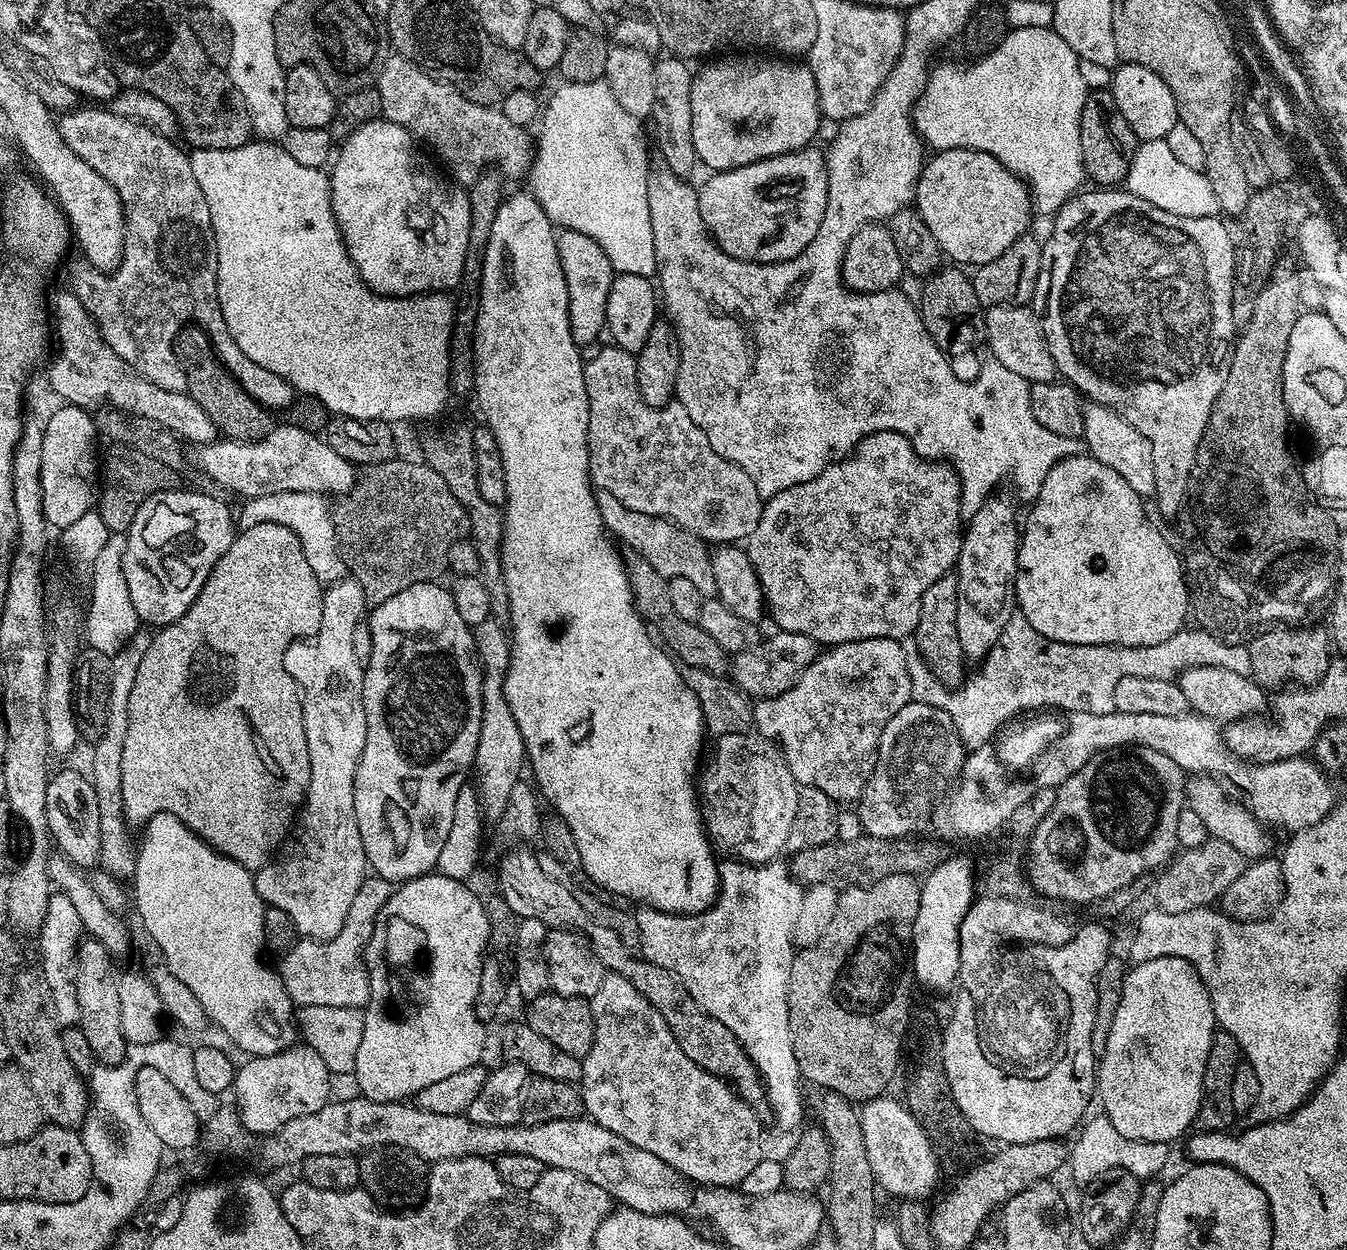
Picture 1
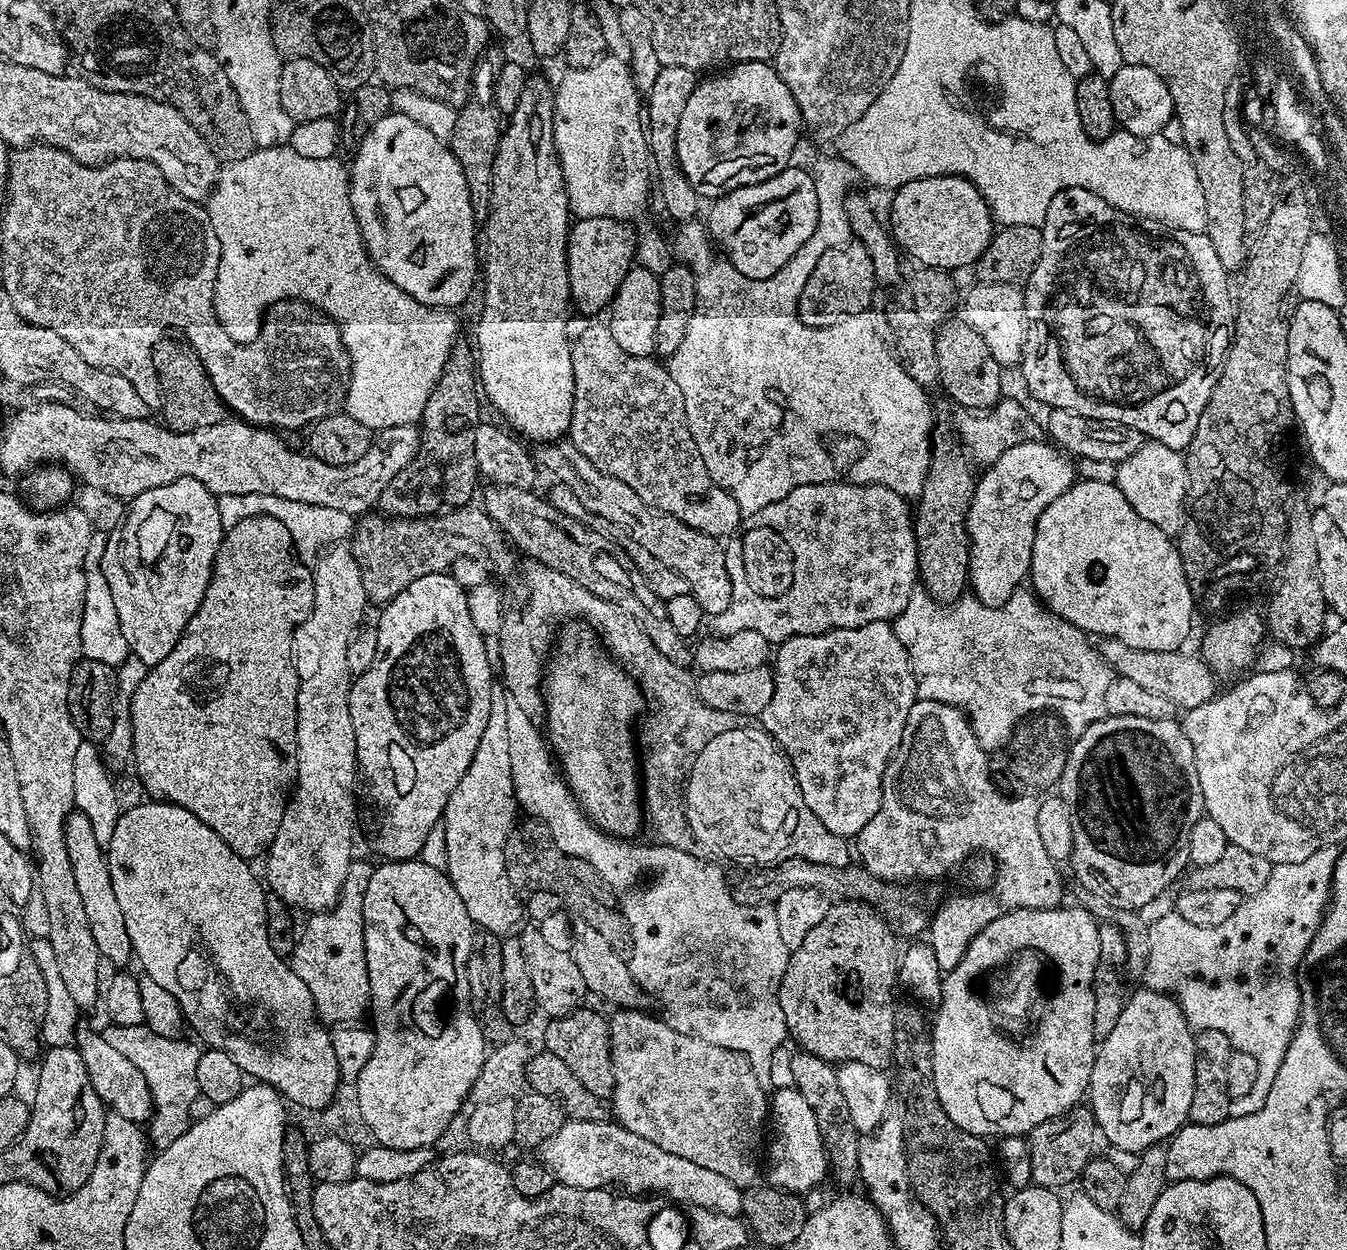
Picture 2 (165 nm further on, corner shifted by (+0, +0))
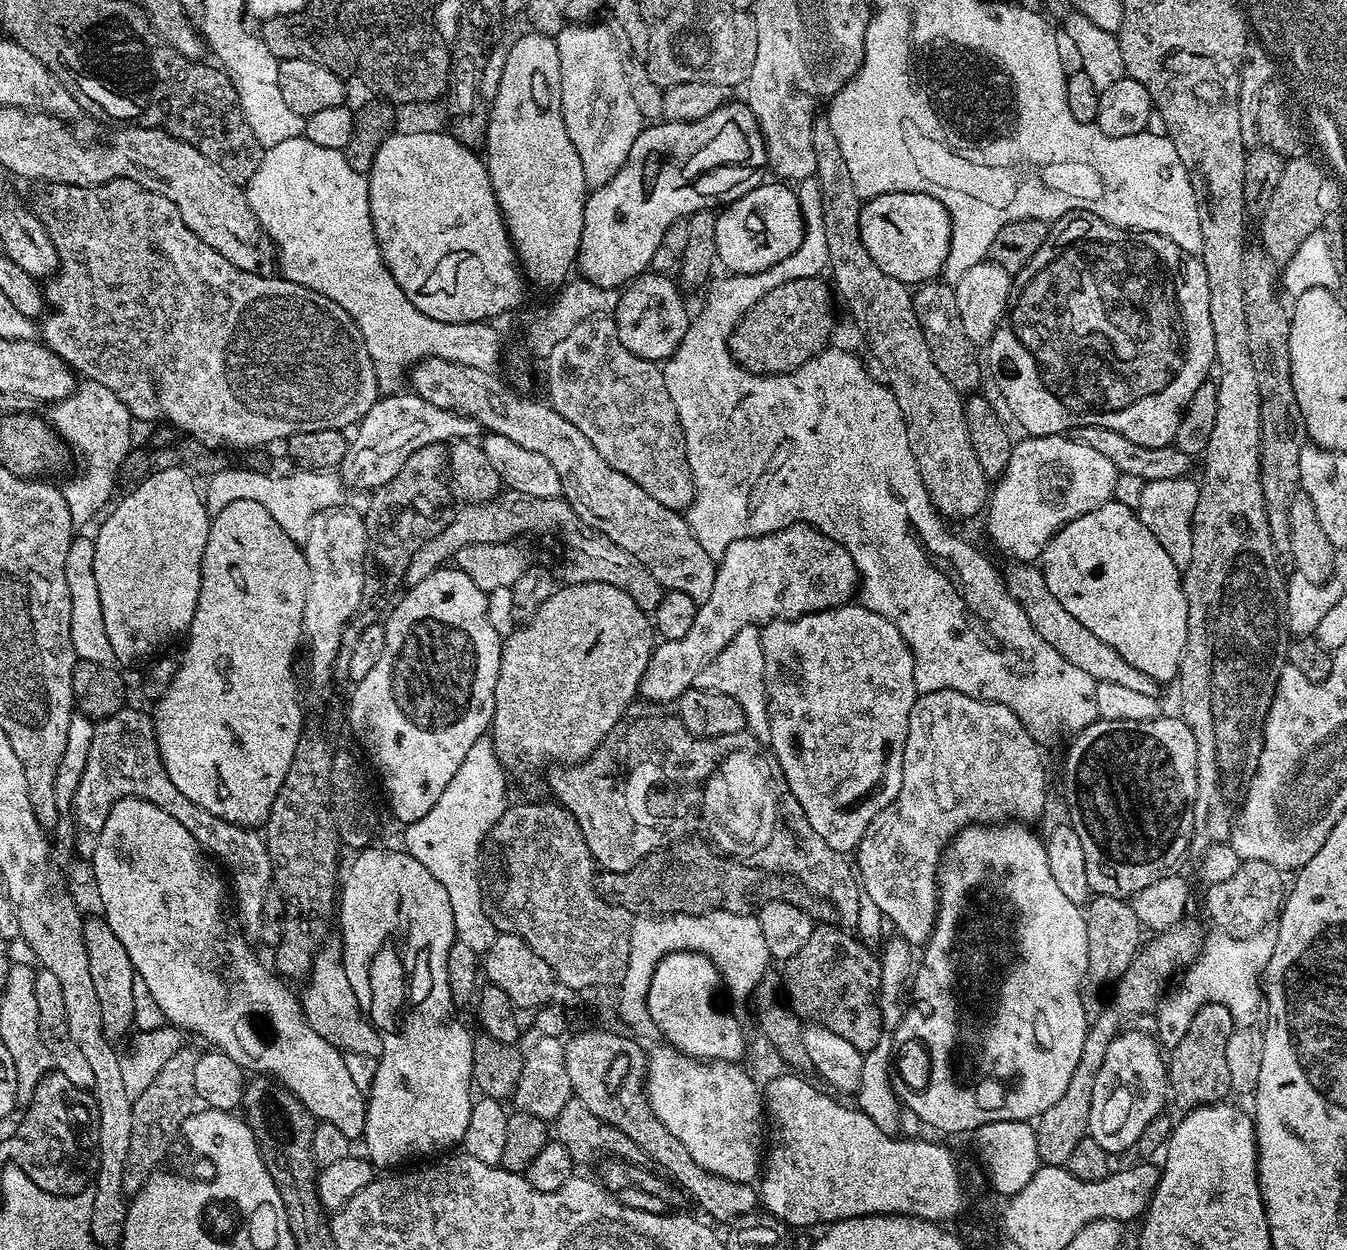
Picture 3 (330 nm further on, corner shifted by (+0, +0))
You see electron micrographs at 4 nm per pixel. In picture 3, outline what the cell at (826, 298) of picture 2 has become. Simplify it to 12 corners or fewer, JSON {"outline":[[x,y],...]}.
{"outline":[[816,274],[774,286],[728,339],[757,374],[829,347],[832,296]]}

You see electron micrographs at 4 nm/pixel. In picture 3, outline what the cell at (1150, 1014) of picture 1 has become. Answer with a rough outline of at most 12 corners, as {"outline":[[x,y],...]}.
{"outline":[[1127,1030],[1094,1078],[1088,1135],[1129,1151],[1170,1096],[1165,1053]]}

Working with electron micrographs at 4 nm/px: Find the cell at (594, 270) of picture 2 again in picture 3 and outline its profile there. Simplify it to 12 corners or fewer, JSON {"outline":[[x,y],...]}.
{"outline":[[747,103],[649,123],[589,191],[579,275],[623,289],[671,224],[762,183]]}

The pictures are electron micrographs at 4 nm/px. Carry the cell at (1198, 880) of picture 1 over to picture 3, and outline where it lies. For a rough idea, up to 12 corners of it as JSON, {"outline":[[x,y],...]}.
{"outline":[[1241,860],[1207,885],[1213,929],[1250,938],[1277,919],[1285,877]]}

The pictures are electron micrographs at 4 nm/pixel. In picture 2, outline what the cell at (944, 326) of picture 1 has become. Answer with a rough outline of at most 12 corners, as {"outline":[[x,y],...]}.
{"outline":[[963,318],[935,329],[939,387],[964,410],[1000,403],[1002,365]]}

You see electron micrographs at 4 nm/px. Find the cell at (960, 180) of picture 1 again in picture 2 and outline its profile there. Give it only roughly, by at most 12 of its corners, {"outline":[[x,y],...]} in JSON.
{"outline":[[965,176],[891,193],[890,235],[916,264],[975,265],[993,238]]}

